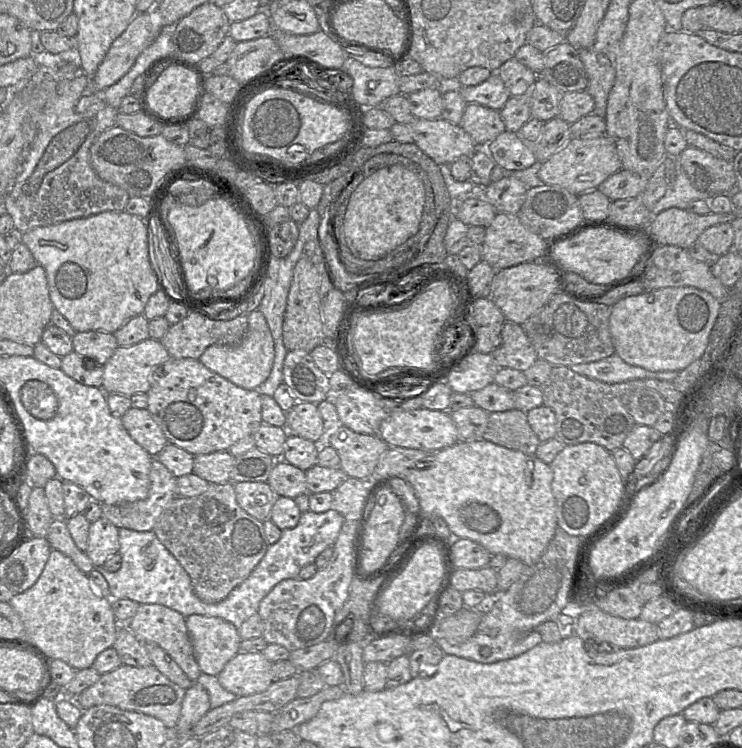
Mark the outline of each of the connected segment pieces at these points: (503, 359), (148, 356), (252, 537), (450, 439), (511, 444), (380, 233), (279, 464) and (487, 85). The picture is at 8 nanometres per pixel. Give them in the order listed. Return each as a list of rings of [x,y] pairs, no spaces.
[[[505,321],[502,327],[500,345],[492,353],[484,353],[484,354],[491,354],[495,359],[496,364],[500,368],[511,368],[522,372],[531,367],[534,364],[534,362],[538,359],[536,350],[532,345],[530,339],[526,335],[525,331],[523,330],[522,325],[513,323],[511,321]]]
[[[147,338],[131,346],[118,346],[103,365],[102,389],[106,394],[132,396],[147,393],[154,367],[170,359],[160,340]]]
[[[233,482],[212,483],[204,493],[195,497],[176,497],[161,513],[152,531],[186,570],[196,596],[206,603],[225,599],[249,577],[269,547],[263,522],[239,506]]]
[[[418,408],[402,412],[389,412],[379,427],[379,436],[389,446],[438,451],[460,441],[458,429],[450,412]]]
[[[518,409],[489,413],[482,439],[527,455],[535,455],[540,445],[529,425],[527,412]]]
[[[395,164],[365,178],[352,193],[343,220],[343,235],[351,254],[363,260],[379,260],[405,243],[419,230],[425,198],[418,168]]]
[[[276,459],[267,483],[277,497],[294,499],[301,494],[308,493],[305,471],[282,459]]]
[[[497,73],[486,81],[475,86],[459,87],[460,93],[467,103],[477,103],[500,111],[511,97],[503,80]]]

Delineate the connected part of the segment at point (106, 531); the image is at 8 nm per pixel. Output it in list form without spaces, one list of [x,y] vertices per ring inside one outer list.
[[[104,517],[90,524],[85,553],[94,567],[104,565],[110,556],[119,552],[119,548],[119,528],[117,526]]]

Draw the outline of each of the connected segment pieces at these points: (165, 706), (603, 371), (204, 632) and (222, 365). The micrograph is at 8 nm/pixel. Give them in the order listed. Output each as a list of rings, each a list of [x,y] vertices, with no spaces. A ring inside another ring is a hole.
[[[122,664],[117,669],[102,674],[95,684],[82,691],[76,698],[69,700],[81,710],[97,705],[111,705],[122,710],[140,712],[159,719],[168,729],[173,729],[180,717],[185,693],[185,689],[171,682],[154,665],[133,667]]]
[[[616,353],[598,361],[575,364],[570,366],[570,368],[582,376],[607,384],[616,384],[644,378],[671,381],[679,374],[679,371],[653,372],[638,366],[633,366],[627,364]]]
[[[192,614],[186,617],[186,626],[195,659],[202,673],[217,676],[227,662],[240,651],[242,639],[239,636],[238,628],[222,618]]]
[[[252,307],[248,313],[248,325],[242,340],[237,344],[212,344],[199,360],[213,372],[245,389],[257,389],[270,375],[275,358],[274,340],[263,313]]]

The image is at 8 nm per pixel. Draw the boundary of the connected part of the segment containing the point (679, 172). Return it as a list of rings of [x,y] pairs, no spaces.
[[[675,159],[677,160],[675,184],[673,188],[668,189],[665,195],[657,201],[652,209],[653,216],[657,216],[662,211],[673,207],[687,209],[692,201],[701,199],[710,201],[710,198],[715,196],[696,189],[691,184],[678,159]]]

